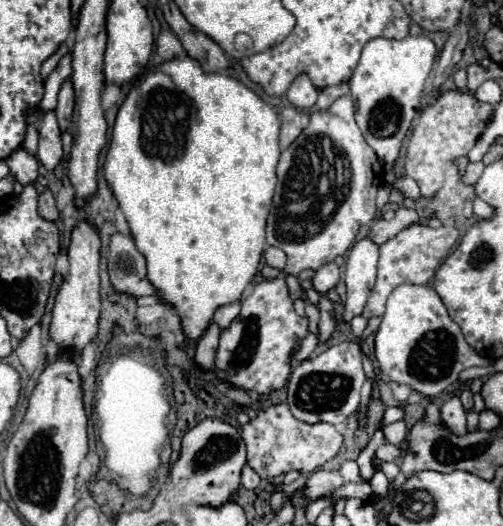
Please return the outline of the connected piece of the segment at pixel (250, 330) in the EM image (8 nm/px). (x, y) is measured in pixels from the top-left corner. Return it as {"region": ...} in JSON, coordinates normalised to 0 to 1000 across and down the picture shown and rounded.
{"region":[[[565,527],[517,534],[477,580],[477,599],[437,637],[437,660],[425,690],[425,702],[433,702],[429,713],[497,747],[537,747],[541,740],[561,740],[577,713],[584,656],[612,633],[612,610],[608,603],[588,599]]]}

